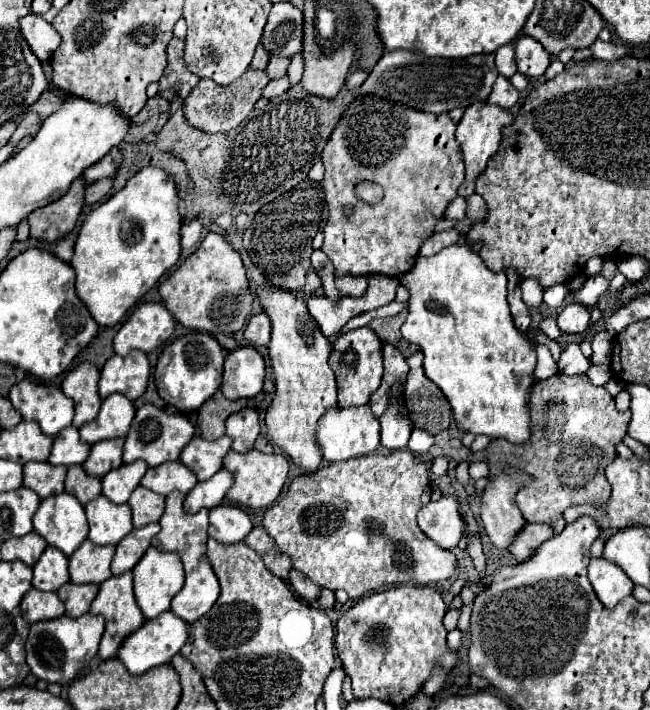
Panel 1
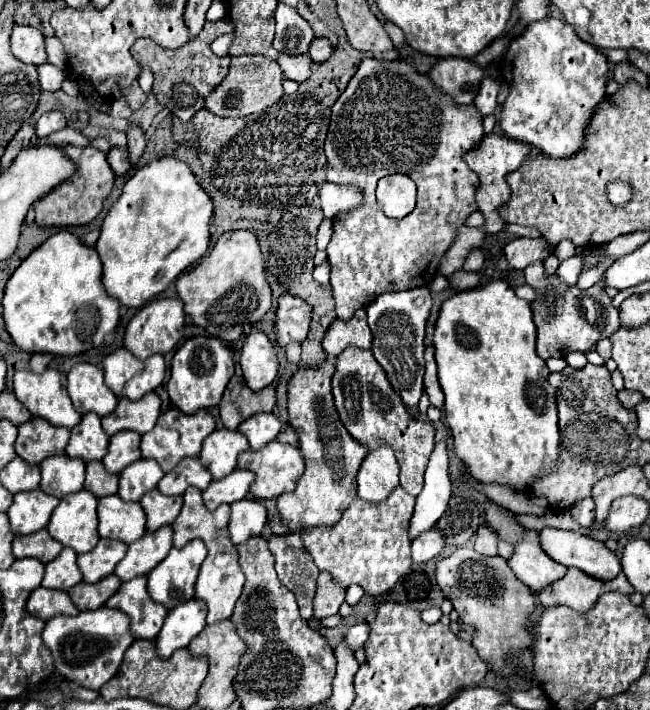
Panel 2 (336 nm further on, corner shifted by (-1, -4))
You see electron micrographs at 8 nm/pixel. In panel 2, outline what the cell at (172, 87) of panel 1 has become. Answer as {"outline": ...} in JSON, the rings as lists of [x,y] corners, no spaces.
{"outline":[[[219,20],[219,22],[207,22],[203,26],[203,30],[191,42],[187,42],[185,46],[181,46],[177,50],[161,48],[149,38],[137,40],[131,46],[133,58],[139,64],[149,66],[155,74],[153,94],[155,94],[157,102],[163,104],[165,108],[169,108],[171,114],[177,116],[181,122],[191,120],[193,114],[203,108],[203,100],[209,96],[209,92],[227,76],[229,58],[217,58],[209,50],[209,42],[213,42],[213,38],[217,38],[221,34],[227,34],[229,30],[233,30],[233,22],[231,20]]]}

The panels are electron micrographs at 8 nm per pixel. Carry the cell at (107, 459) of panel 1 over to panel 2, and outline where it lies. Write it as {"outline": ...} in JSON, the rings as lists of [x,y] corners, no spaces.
{"outline":[[[117,432],[115,436],[111,436],[107,454],[101,460],[105,470],[111,474],[119,474],[125,466],[139,460],[139,440],[141,436],[137,432]]]}

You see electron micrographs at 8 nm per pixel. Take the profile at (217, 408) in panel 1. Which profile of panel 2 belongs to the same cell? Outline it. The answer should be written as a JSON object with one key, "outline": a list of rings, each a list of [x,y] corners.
{"outline":[[[235,374],[227,390],[223,394],[223,400],[219,404],[219,416],[227,430],[237,430],[237,426],[259,412],[271,412],[275,404],[275,388],[267,386],[265,390],[253,392],[245,386],[243,378]]]}

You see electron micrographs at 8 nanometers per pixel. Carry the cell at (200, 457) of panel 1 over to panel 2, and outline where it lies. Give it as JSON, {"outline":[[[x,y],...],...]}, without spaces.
{"outline":[[[221,428],[209,434],[209,438],[205,438],[199,460],[211,472],[211,476],[219,480],[235,470],[237,456],[247,448],[247,438],[241,432]]]}

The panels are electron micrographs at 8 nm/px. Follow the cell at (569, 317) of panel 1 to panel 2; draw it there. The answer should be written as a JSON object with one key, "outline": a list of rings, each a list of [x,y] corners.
{"outline":[[[533,262],[523,272],[527,284],[539,292],[537,300],[531,302],[531,308],[537,326],[537,354],[543,360],[567,358],[567,354],[575,350],[589,352],[601,338],[613,334],[621,326],[619,310],[611,306],[611,298],[605,294],[601,282],[597,282],[589,290],[579,290],[577,286],[567,286],[559,278],[553,278],[543,290],[543,262]]]}

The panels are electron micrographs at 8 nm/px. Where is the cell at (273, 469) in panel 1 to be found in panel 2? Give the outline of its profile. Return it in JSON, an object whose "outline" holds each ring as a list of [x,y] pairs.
{"outline":[[[277,440],[269,442],[267,446],[263,446],[261,450],[245,450],[243,454],[239,454],[237,458],[237,468],[245,468],[251,470],[255,474],[255,480],[249,488],[249,494],[257,500],[269,500],[269,498],[277,498],[283,492],[289,492],[295,488],[297,478],[303,472],[303,456],[299,452],[297,446],[289,446],[289,444],[281,444]]]}

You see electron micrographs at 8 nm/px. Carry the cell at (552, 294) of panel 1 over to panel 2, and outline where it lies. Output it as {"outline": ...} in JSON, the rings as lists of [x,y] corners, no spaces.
{"outline":[[[503,280],[457,292],[441,304],[433,346],[455,454],[465,462],[475,480],[527,490],[537,476],[547,474],[555,466],[559,444],[555,390],[547,384],[549,368],[535,352],[531,302],[517,298],[515,290]]]}

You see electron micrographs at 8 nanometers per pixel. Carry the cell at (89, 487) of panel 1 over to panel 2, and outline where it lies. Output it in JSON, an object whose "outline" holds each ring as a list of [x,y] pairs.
{"outline":[[[89,462],[87,464],[87,474],[85,474],[83,488],[89,490],[95,498],[117,494],[117,482],[119,482],[119,476],[103,470],[101,462]]]}

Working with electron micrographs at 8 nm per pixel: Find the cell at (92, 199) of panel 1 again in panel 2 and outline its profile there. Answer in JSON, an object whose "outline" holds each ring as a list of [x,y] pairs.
{"outline":[[[129,126],[127,130],[127,150],[129,150],[129,160],[131,160],[131,168],[137,168],[141,156],[143,156],[143,150],[145,150],[145,134],[141,132],[139,126]]]}

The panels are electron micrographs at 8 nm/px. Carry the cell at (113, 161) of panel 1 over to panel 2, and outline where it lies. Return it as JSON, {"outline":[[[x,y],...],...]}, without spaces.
{"outline":[[[111,148],[107,152],[107,160],[109,160],[109,166],[115,172],[115,176],[123,176],[129,170],[129,158],[127,158],[125,148]]]}

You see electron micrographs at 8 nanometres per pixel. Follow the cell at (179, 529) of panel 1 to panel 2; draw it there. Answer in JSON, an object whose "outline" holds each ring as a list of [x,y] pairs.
{"outline":[[[187,488],[183,494],[183,508],[173,522],[173,546],[185,546],[189,540],[201,538],[207,546],[207,558],[201,564],[197,582],[195,582],[195,598],[203,600],[207,604],[207,624],[215,624],[221,620],[227,620],[233,612],[235,600],[239,598],[243,590],[245,576],[237,564],[237,550],[235,544],[229,540],[227,532],[227,520],[229,520],[229,506],[219,506],[217,510],[207,510],[201,498],[201,490]]]}

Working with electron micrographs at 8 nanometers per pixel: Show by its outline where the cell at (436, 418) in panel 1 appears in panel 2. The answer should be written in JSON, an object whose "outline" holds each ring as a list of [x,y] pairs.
{"outline":[[[433,348],[425,350],[425,394],[429,396],[431,406],[443,408],[443,394],[437,382],[437,364],[433,362]]]}

